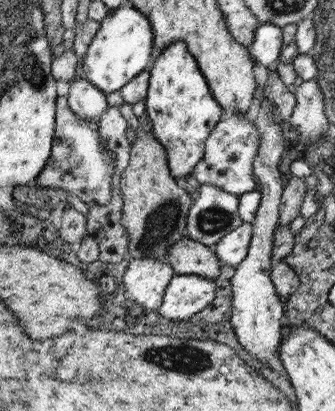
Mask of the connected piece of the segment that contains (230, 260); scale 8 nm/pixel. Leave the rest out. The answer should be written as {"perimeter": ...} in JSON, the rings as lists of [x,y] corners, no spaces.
{"perimeter":[[[241,223],[230,233],[223,235],[213,246],[214,253],[221,265],[236,267],[246,255],[251,238],[251,225]]]}

